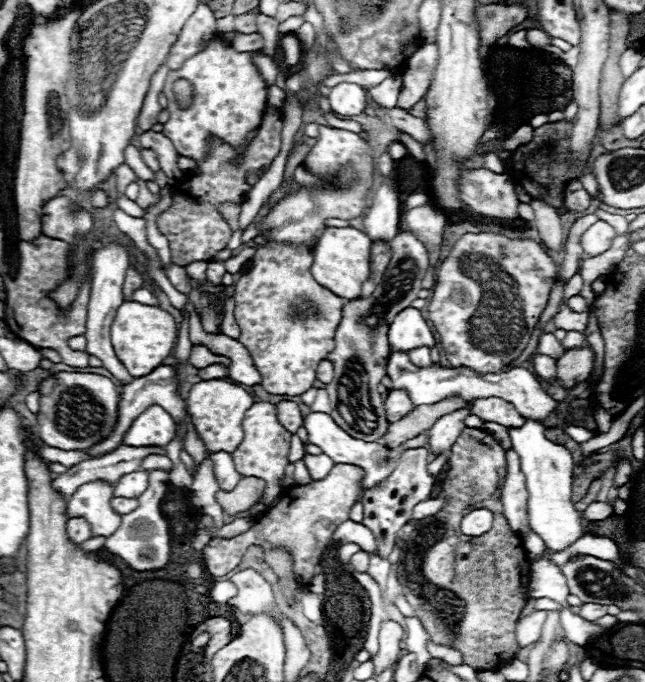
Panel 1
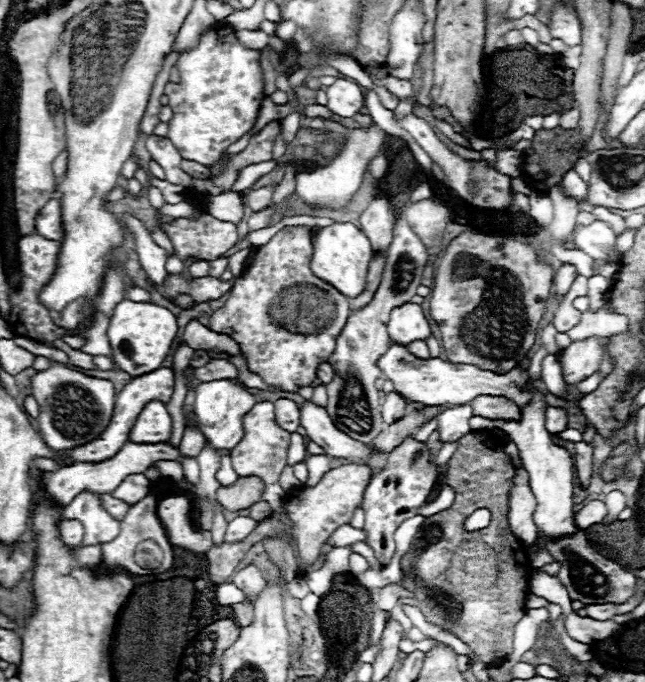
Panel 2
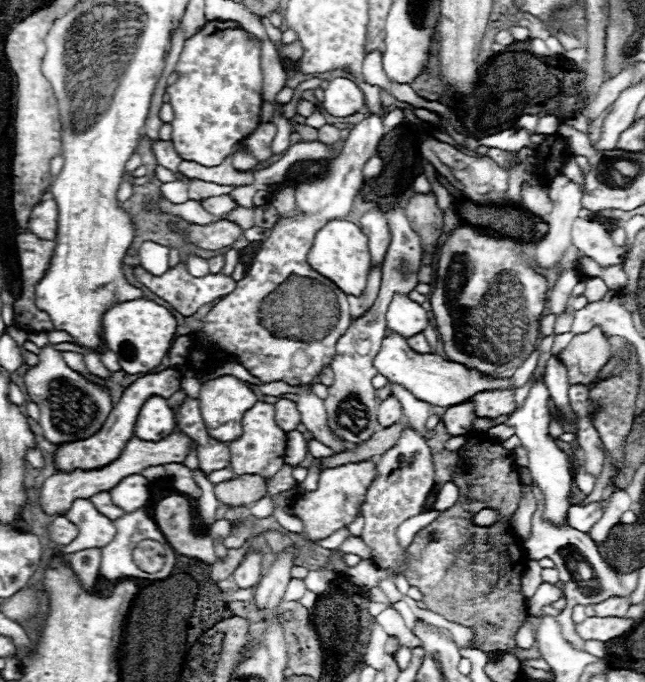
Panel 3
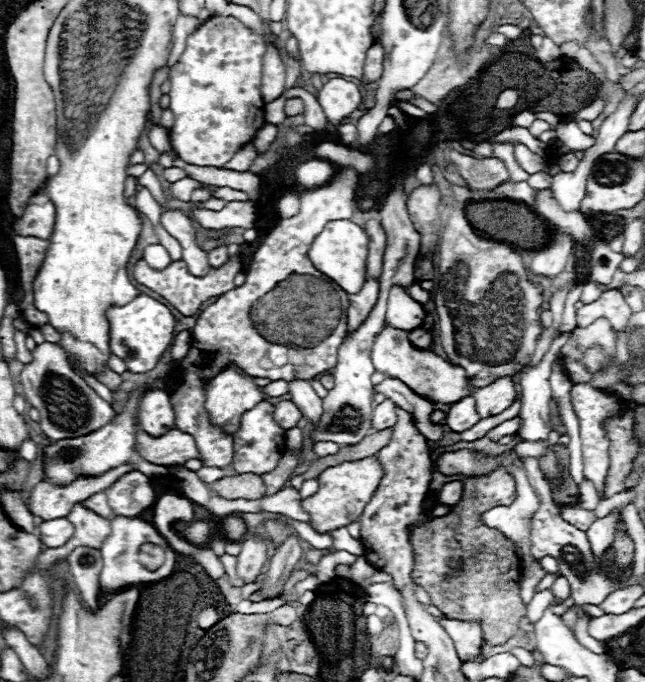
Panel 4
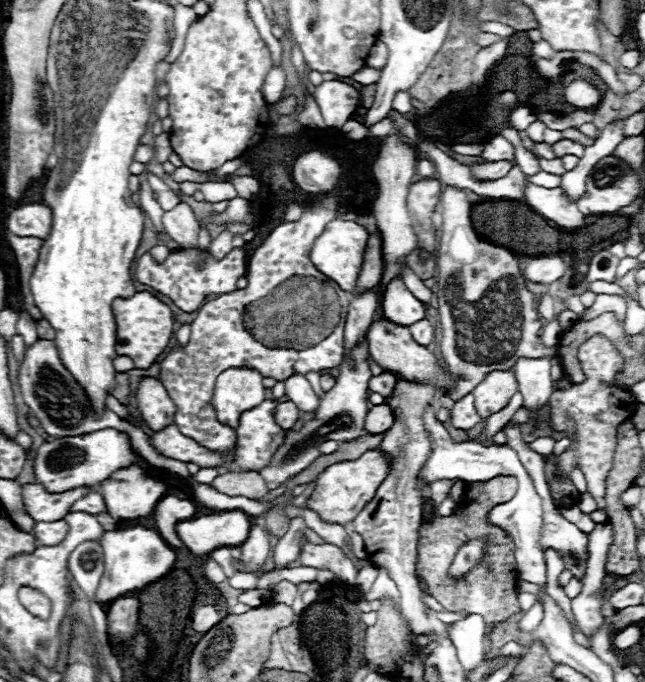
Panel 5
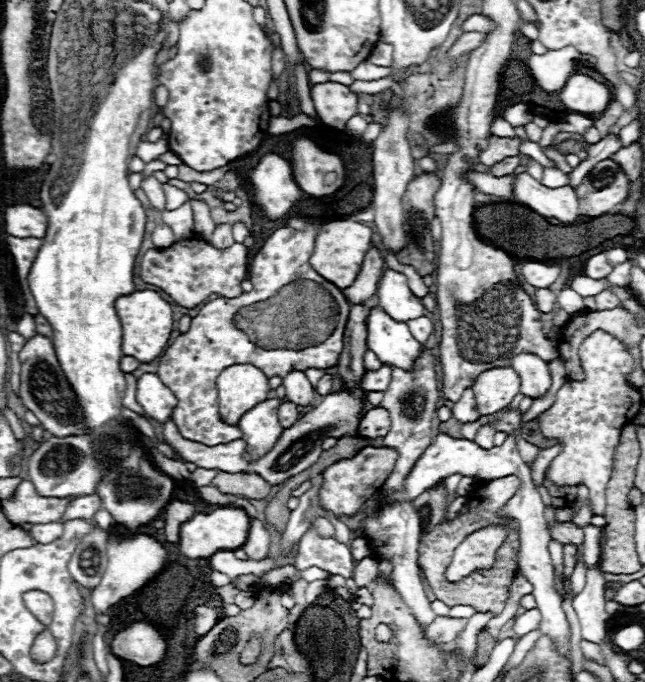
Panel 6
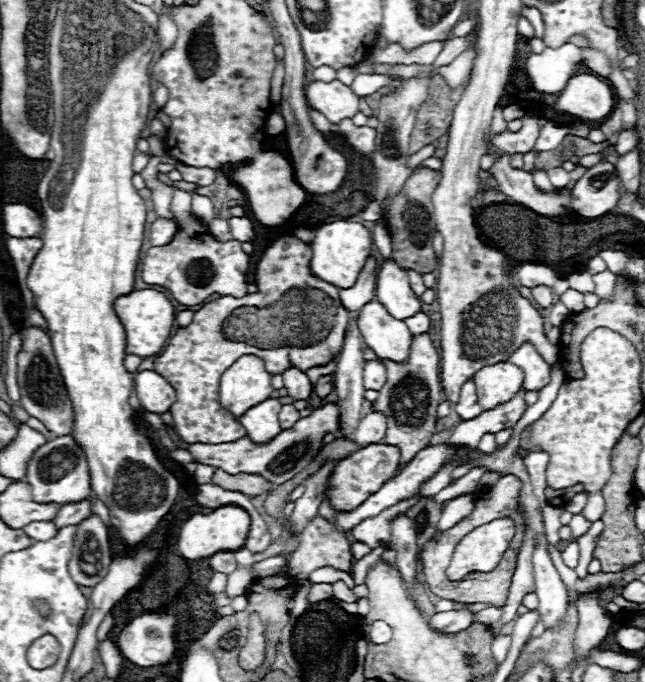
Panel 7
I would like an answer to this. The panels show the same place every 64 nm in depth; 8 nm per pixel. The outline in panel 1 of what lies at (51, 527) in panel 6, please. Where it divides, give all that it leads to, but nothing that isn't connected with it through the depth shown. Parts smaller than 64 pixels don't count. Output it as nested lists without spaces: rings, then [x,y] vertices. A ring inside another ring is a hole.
[[[70,518],[68,524],[66,524],[66,530],[68,530],[68,536],[76,542],[76,544],[82,544],[84,540],[90,538],[90,524],[84,520],[84,518]]]

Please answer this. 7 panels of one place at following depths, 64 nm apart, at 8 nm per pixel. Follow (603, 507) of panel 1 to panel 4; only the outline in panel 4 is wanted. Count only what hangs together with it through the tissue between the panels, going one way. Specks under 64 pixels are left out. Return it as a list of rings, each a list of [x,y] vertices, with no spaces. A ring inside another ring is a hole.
[[[566,506],[564,510],[562,510],[562,518],[568,522],[568,524],[572,524],[572,526],[576,526],[578,530],[588,530],[590,526],[592,526],[592,522],[596,520],[596,514],[594,514],[594,510],[584,510],[584,508],[580,508],[580,506]]]

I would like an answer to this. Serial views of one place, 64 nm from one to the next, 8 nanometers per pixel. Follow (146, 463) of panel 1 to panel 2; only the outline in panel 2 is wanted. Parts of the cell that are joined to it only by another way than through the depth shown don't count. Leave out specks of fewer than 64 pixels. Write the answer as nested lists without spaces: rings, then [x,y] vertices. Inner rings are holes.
[[[158,460],[158,462],[154,462],[150,468],[158,468],[164,476],[174,478],[174,480],[182,480],[182,476],[184,476],[182,466],[180,466],[180,462],[176,462],[176,460]]]

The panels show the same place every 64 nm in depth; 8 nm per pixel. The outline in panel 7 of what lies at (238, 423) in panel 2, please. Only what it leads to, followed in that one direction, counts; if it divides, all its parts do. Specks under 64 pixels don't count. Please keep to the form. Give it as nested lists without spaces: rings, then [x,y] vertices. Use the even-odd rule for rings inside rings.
[[[244,356],[236,364],[232,364],[220,376],[220,404],[230,410],[234,418],[240,418],[242,412],[268,400],[272,394],[270,384],[272,374],[268,374],[262,366],[262,360],[256,356]]]

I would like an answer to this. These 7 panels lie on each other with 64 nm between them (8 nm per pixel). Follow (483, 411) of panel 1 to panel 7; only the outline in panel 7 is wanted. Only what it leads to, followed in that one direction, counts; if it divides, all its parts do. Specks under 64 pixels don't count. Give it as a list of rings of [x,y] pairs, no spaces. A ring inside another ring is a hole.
[[[498,362],[476,372],[474,384],[482,410],[492,410],[510,400],[522,386],[524,374],[510,362]]]

